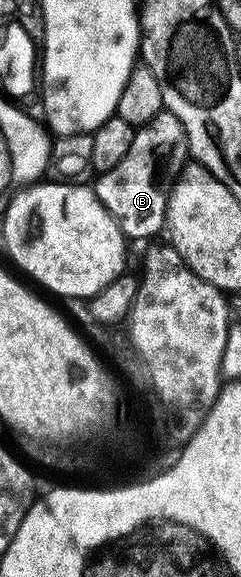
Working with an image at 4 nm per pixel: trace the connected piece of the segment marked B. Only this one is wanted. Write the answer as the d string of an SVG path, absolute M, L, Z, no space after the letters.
M161 110L150 122L136 129L136 137L134 142L130 142L130 151L126 153L126 158L122 158L122 162L118 162L114 170L106 170L95 177L96 197L100 199L102 206L106 206L125 237L132 239L133 236L136 240L144 240L147 236L158 235L159 232L161 235L168 218L168 163L175 152L180 166L189 163L190 153L188 142L184 139L182 122L178 122L174 114Z

